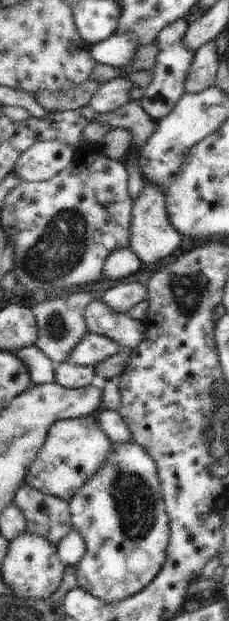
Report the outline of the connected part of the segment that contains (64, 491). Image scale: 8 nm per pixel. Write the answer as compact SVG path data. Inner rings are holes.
M92 416L56 421L50 427L44 446L26 473L25 484L44 494L70 503L76 493L100 471L112 451L112 441Z

